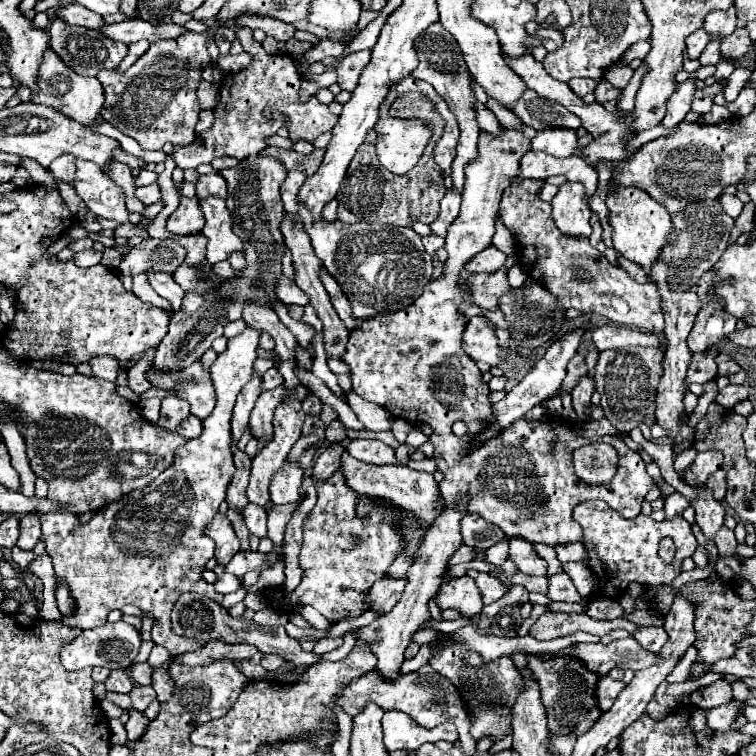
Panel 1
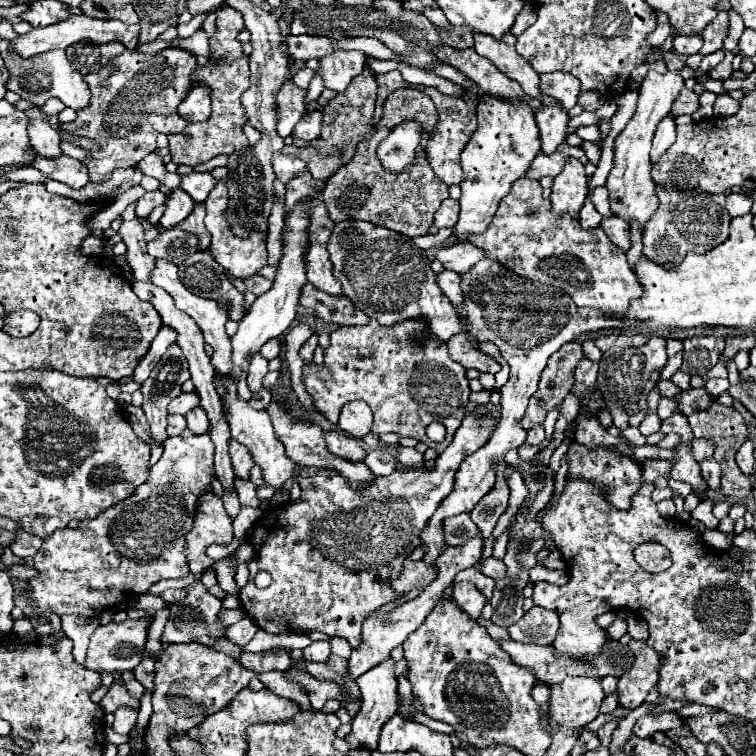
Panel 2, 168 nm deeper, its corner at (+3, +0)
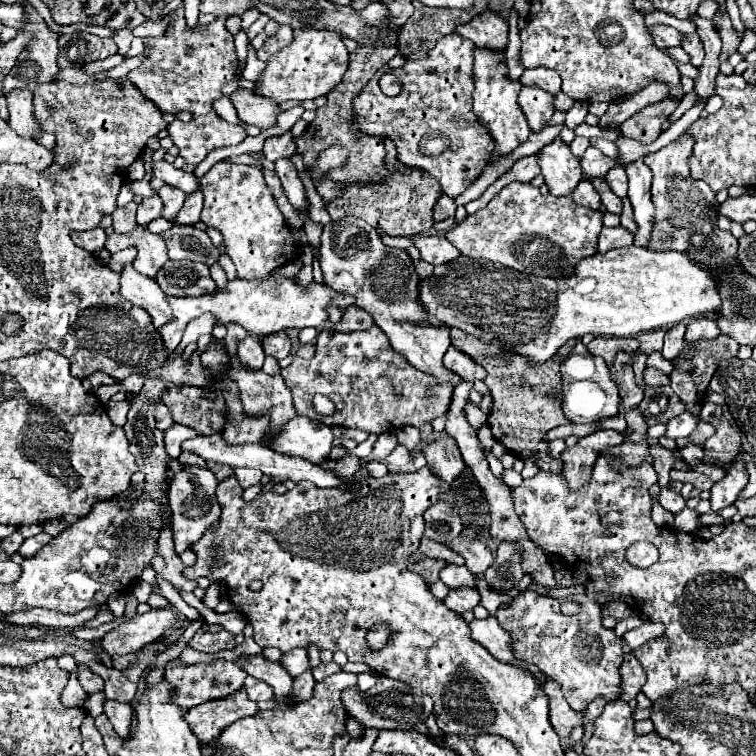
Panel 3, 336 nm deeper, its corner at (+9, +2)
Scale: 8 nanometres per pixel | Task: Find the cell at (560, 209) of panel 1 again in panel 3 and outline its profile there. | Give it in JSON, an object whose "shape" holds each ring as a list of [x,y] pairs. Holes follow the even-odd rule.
{"shape":[[[555,137],[539,151],[539,167],[551,195],[571,195],[583,177],[579,159],[573,157],[561,137]]]}

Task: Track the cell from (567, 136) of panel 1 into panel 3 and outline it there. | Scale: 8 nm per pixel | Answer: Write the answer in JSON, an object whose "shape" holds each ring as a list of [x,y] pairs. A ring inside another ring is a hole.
{"shape":[[[523,87],[517,101],[521,105],[521,111],[525,113],[525,119],[531,131],[535,133],[539,133],[545,127],[545,123],[551,119],[551,115],[555,113],[553,95],[537,87]]]}

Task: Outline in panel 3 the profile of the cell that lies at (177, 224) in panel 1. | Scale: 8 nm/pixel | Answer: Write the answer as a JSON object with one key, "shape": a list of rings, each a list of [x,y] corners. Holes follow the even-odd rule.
{"shape":[[[163,185],[159,189],[159,197],[163,199],[163,205],[165,205],[165,209],[163,209],[165,219],[173,219],[185,201],[185,193],[181,193],[179,189],[173,189],[171,185]]]}

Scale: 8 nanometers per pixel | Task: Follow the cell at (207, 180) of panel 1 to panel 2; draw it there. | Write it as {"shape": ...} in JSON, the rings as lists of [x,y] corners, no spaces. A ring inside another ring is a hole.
{"shape":[[[191,173],[191,175],[181,175],[181,189],[187,191],[193,201],[203,203],[209,195],[209,191],[215,187],[215,179],[211,177],[211,173]]]}

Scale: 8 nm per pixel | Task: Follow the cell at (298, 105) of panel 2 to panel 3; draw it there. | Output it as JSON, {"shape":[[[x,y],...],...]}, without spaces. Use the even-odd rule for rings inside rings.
{"shape":[[[239,89],[231,95],[231,103],[237,109],[241,121],[257,125],[259,129],[267,129],[275,125],[279,109],[273,101],[265,101],[261,95],[255,95],[251,89]]]}

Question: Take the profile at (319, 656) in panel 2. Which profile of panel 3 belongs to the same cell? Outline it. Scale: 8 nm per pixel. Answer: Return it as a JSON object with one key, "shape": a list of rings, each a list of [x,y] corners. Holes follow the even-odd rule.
{"shape":[[[291,649],[289,653],[283,653],[279,659],[279,665],[285,665],[285,671],[291,677],[301,675],[303,671],[309,669],[309,657],[305,649]]]}

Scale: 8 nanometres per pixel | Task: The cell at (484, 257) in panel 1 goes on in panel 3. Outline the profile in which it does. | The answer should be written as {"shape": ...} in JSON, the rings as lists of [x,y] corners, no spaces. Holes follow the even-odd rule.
{"shape":[[[413,235],[413,245],[419,249],[421,259],[431,265],[443,265],[457,259],[461,253],[449,245],[443,235]]]}

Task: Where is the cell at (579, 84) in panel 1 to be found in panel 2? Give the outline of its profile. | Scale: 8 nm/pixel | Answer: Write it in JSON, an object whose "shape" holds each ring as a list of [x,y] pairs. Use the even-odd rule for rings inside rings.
{"shape":[[[547,73],[541,75],[541,91],[559,99],[567,109],[571,109],[581,93],[581,83],[579,79],[573,79],[573,75],[567,73]]]}

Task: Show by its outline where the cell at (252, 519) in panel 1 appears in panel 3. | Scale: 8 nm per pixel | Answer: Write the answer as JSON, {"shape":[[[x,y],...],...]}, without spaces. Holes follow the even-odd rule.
{"shape":[[[235,469],[235,477],[241,481],[241,487],[243,487],[243,489],[259,483],[259,481],[261,481],[261,475],[263,475],[263,473],[257,471],[257,469]]]}

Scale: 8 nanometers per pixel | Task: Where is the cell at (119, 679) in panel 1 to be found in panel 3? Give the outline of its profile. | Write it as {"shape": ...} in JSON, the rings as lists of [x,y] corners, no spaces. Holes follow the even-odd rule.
{"shape":[[[107,701],[105,703],[105,715],[109,717],[115,733],[125,741],[131,735],[131,717],[133,709],[127,703],[117,703],[117,701]]]}

